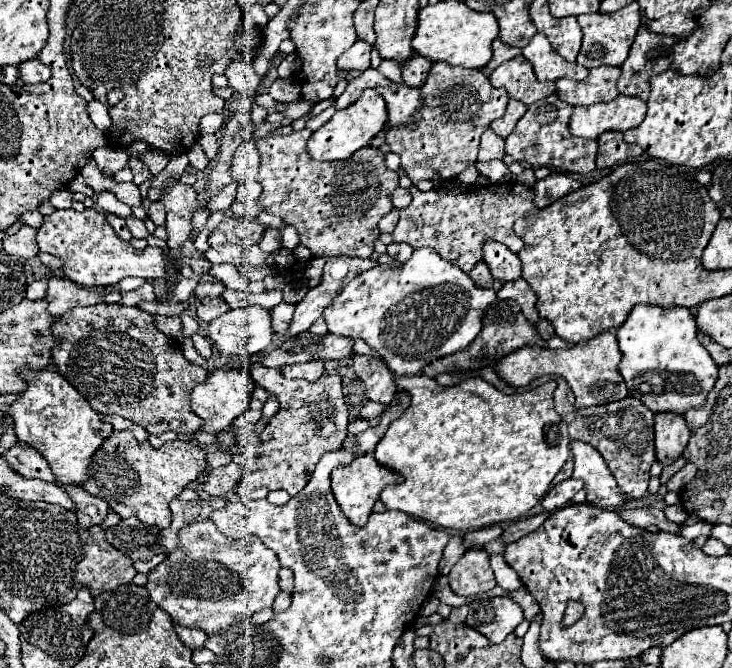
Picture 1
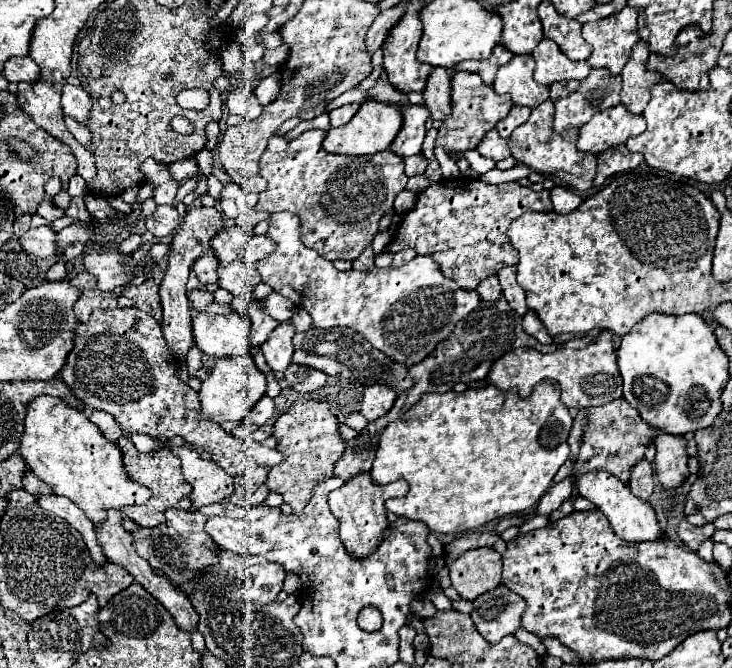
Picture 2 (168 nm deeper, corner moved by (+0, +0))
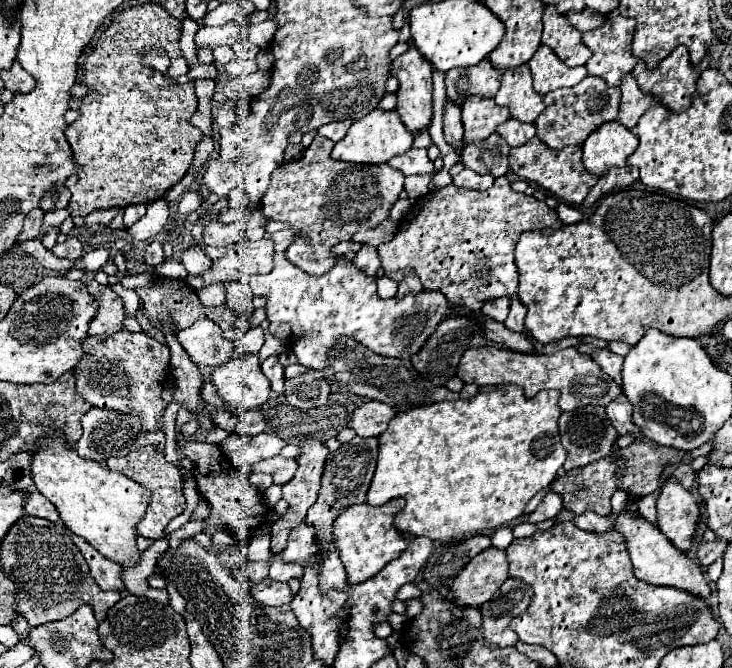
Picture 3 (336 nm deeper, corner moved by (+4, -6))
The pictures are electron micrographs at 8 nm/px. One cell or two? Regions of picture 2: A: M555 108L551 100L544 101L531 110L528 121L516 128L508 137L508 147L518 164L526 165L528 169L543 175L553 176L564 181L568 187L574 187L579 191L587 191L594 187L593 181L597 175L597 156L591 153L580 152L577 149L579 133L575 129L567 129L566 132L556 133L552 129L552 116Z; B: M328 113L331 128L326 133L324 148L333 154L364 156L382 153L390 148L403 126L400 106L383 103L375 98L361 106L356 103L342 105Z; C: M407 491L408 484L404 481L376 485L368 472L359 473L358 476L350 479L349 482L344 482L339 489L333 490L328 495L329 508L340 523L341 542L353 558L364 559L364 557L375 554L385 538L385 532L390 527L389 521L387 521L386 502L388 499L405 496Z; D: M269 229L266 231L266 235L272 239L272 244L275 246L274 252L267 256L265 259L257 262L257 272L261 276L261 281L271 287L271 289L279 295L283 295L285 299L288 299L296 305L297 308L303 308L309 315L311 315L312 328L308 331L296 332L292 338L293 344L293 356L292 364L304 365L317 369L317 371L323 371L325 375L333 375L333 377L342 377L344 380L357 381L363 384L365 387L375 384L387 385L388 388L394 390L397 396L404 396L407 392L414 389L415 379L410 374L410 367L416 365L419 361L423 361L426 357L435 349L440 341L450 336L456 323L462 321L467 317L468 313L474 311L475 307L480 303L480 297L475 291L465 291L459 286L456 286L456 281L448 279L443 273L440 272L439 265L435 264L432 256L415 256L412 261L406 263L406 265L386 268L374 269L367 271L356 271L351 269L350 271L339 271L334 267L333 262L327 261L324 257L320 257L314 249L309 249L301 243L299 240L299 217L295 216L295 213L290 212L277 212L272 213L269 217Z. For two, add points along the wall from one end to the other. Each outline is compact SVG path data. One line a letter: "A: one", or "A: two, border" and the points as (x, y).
A: one
B: two, border (359, 106), (355, 114), (346, 123), (331, 128)
C: one
D: two, border (311, 328), (349, 326), (390, 358), (409, 368)

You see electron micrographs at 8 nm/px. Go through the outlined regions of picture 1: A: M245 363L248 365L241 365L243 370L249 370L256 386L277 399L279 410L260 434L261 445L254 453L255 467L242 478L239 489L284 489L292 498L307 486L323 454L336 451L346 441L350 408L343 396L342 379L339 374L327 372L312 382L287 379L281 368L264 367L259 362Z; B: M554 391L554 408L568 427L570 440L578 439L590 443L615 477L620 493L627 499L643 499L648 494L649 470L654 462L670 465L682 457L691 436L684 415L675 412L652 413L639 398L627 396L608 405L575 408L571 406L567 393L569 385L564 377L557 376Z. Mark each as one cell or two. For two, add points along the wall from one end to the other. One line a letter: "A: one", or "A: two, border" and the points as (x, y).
A: one
B: two, border (654, 414), (653, 442), (657, 460)

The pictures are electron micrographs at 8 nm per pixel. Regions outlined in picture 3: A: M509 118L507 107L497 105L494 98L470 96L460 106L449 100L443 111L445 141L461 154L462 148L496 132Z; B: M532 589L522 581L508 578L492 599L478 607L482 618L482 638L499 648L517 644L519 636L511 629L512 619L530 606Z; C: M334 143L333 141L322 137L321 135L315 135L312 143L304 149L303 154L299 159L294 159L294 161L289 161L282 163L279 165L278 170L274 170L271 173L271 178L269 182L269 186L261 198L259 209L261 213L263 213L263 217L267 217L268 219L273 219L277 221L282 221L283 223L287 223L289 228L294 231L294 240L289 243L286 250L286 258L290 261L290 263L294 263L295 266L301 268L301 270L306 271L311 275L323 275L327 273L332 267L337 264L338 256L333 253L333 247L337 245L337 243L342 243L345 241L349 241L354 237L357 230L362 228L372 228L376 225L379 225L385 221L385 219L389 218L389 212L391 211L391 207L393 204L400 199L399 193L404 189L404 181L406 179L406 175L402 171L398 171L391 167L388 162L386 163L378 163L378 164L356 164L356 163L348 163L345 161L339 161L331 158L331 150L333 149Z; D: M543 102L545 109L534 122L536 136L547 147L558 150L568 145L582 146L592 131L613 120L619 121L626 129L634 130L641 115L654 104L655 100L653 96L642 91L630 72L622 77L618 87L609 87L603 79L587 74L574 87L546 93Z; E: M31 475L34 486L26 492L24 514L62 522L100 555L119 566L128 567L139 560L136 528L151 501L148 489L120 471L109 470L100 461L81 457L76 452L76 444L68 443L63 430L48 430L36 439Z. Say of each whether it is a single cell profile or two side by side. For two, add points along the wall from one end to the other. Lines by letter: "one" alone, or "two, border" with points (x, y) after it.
A: two, border (460, 106), (463, 129), (462, 147)
B: one
C: one
D: two, border (619, 86), (621, 96), (616, 119)
E: two, border (33, 489), (35, 488), (54, 506), (59, 520)

